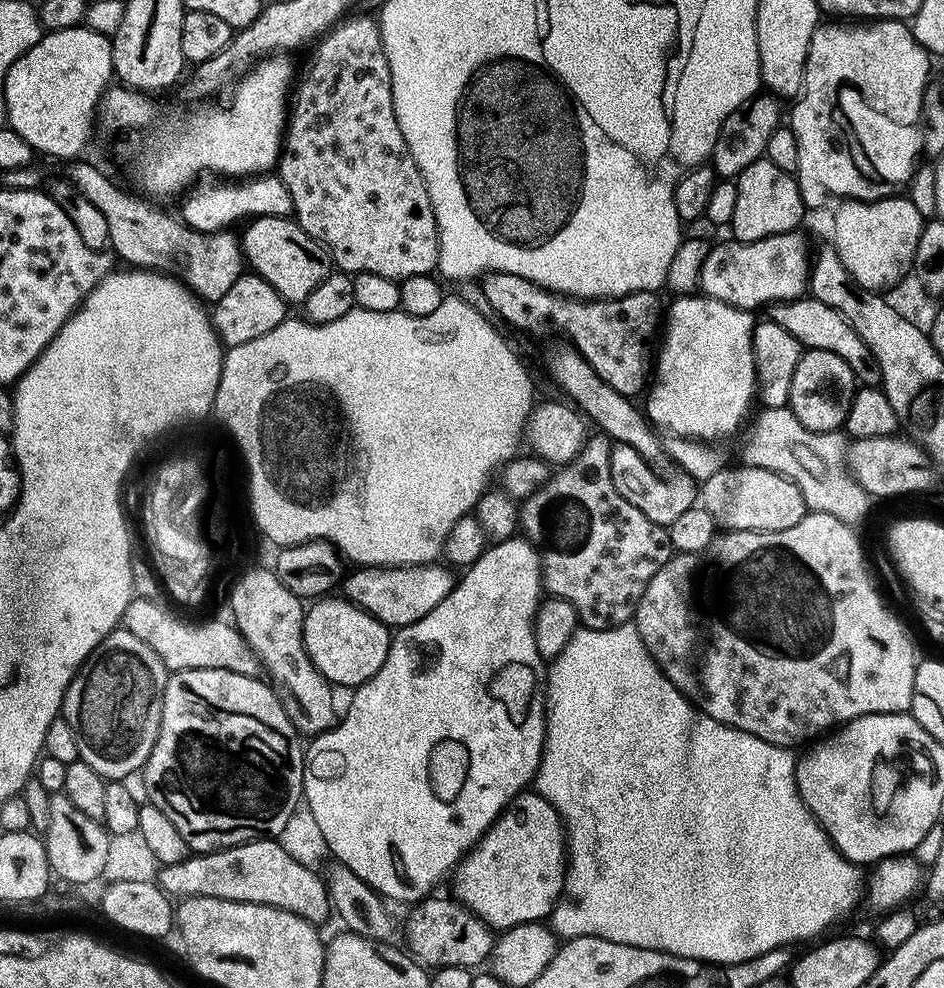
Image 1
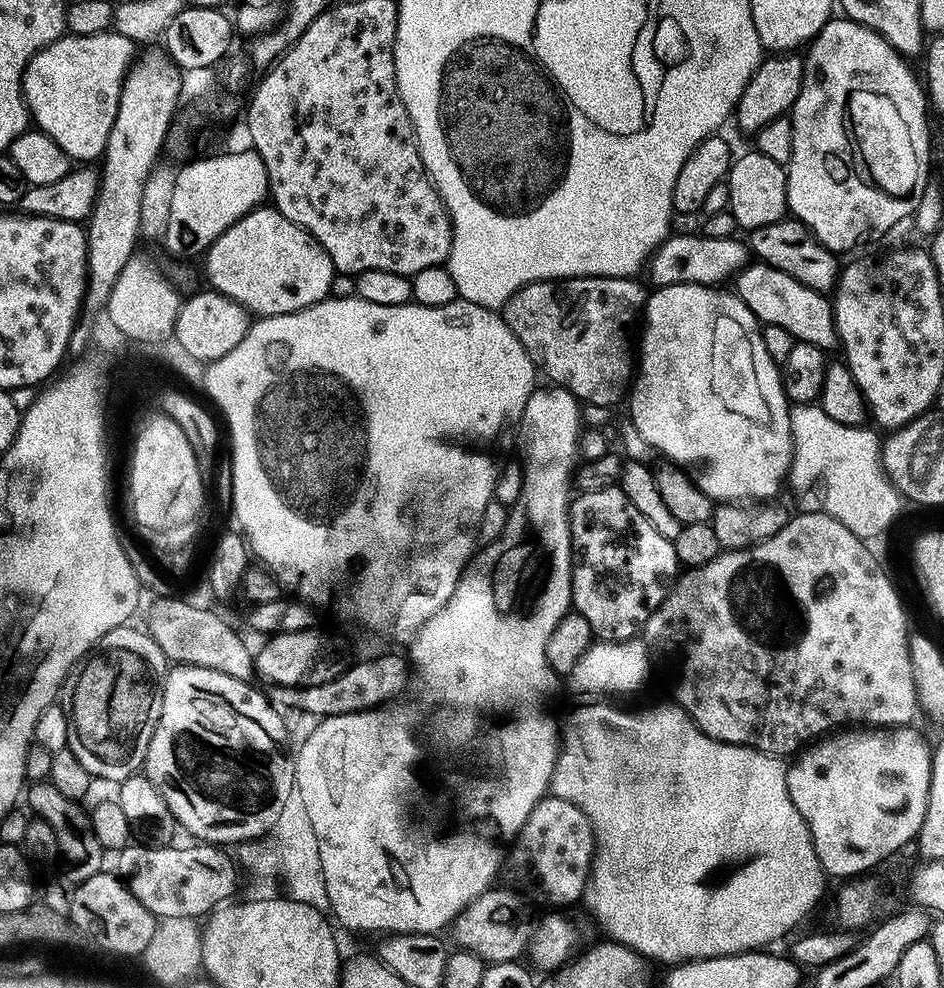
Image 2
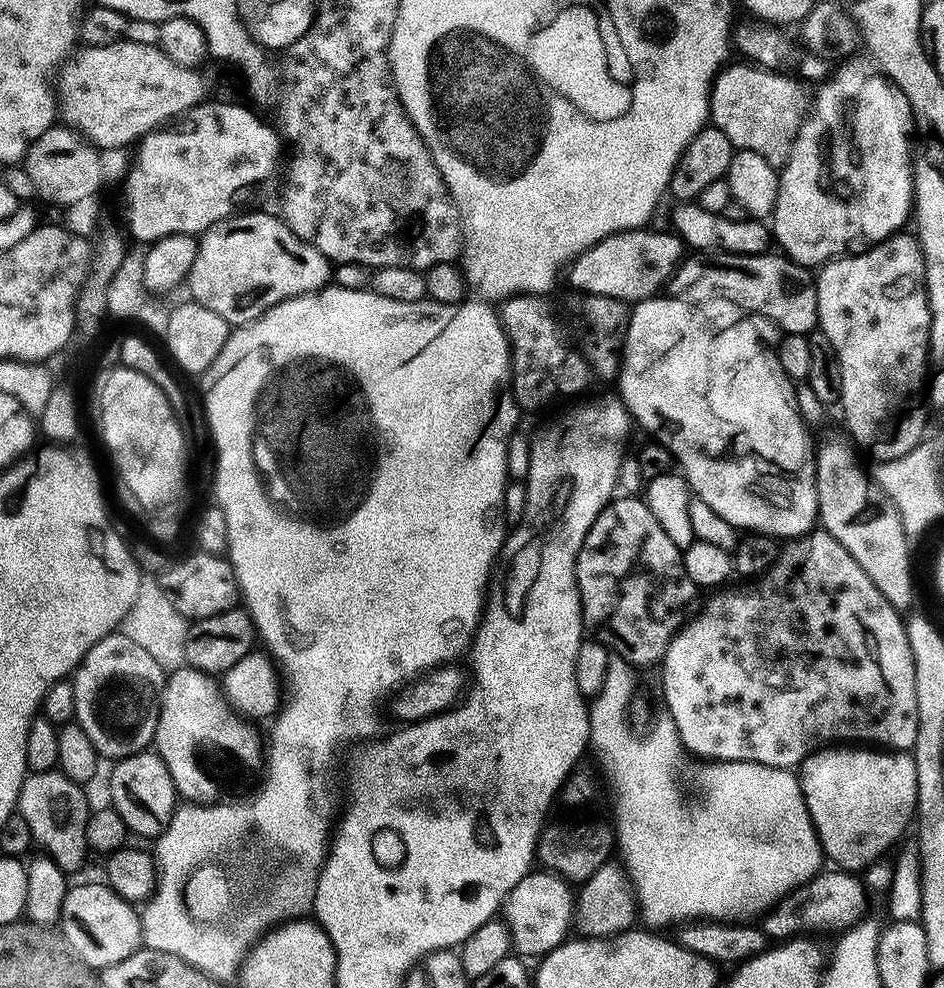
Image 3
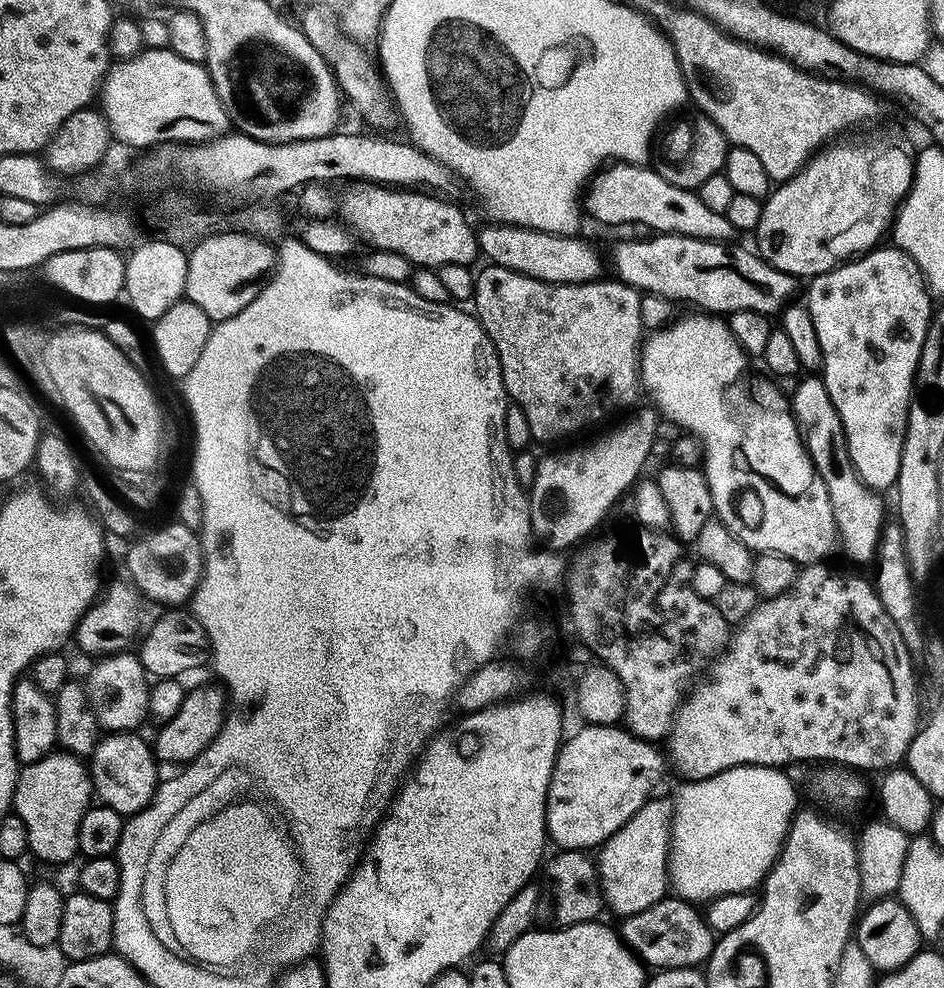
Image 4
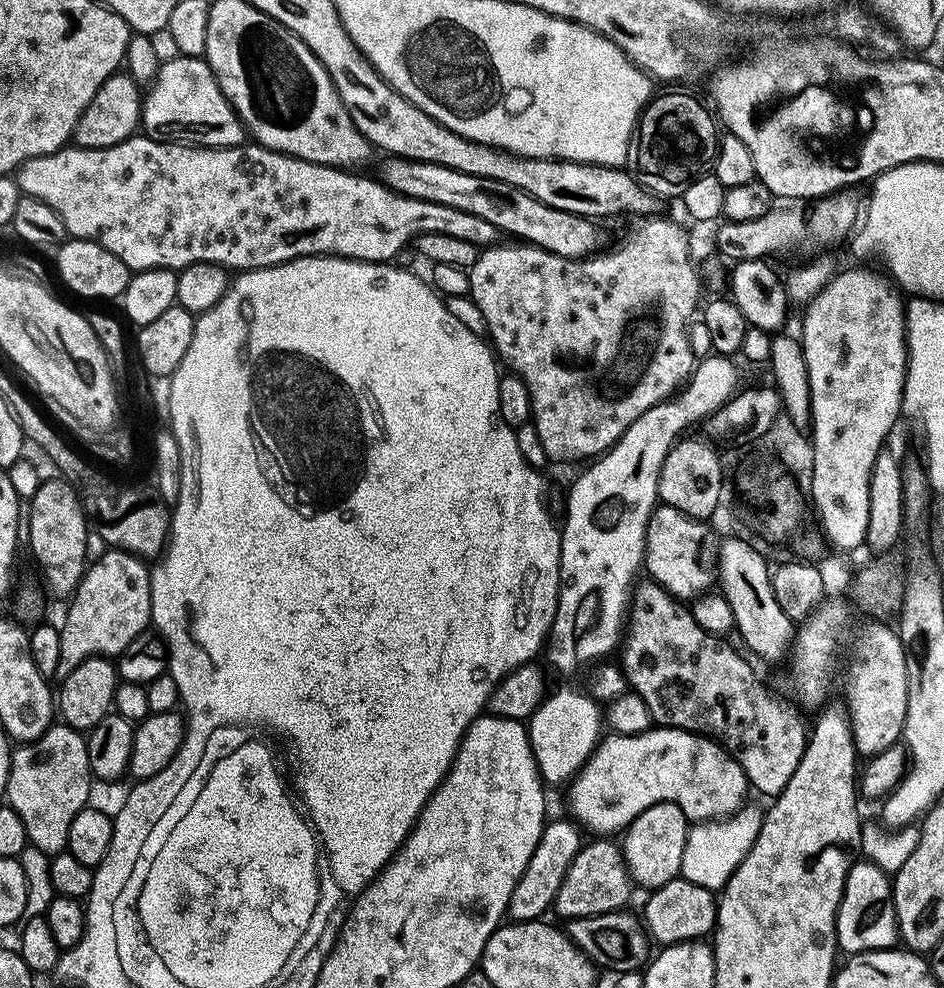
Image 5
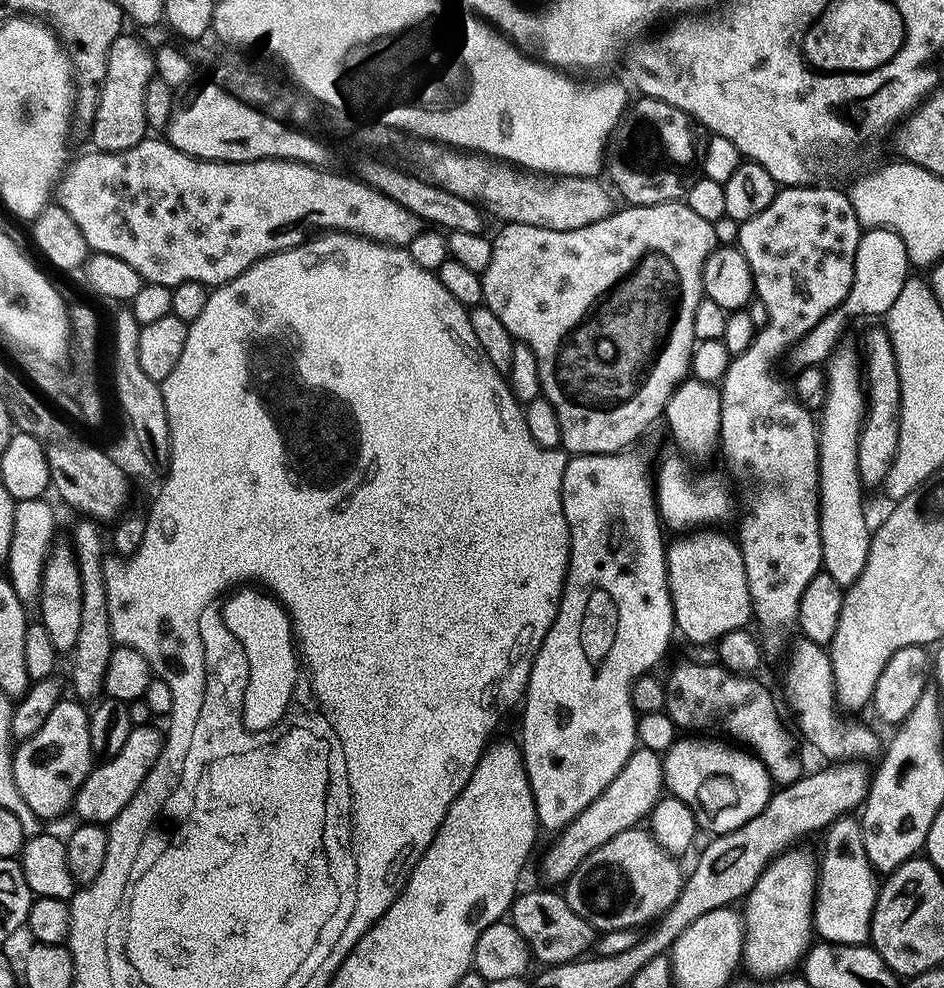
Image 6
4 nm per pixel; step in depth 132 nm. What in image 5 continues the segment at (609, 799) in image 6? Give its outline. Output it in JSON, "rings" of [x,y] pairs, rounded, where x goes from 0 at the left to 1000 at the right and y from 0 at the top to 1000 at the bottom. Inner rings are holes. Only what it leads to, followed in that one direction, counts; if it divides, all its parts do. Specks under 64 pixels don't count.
{"rings":[[[582,829],[576,835],[574,844],[570,848],[570,856],[566,856],[566,864],[561,868],[561,872],[557,877],[557,881],[553,881],[553,889],[549,889],[549,897],[544,897],[544,905],[540,905],[540,913],[538,914],[537,926],[543,932],[553,931],[570,931],[577,925],[579,919],[584,920],[589,913],[589,906],[595,897],[595,889],[600,889],[600,881],[604,877],[604,872],[608,872],[608,868],[614,863],[617,857],[615,839],[611,837],[605,829],[585,830]]]}

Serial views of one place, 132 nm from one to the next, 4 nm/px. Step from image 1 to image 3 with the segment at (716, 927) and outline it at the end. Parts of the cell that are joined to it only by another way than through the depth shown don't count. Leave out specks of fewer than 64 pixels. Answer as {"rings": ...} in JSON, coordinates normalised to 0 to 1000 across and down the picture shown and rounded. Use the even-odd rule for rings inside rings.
{"rings":[[[648,666],[644,669],[644,677],[642,678],[642,686],[638,690],[635,700],[630,704],[626,705],[625,716],[623,718],[623,731],[624,731],[624,743],[623,751],[625,754],[625,761],[628,761],[631,764],[631,773],[636,776],[636,781],[640,784],[640,789],[644,793],[644,798],[648,801],[648,826],[647,829],[650,831],[650,841],[653,843],[653,858],[655,859],[655,870],[659,876],[661,883],[665,887],[665,892],[669,895],[669,901],[674,904],[674,913],[676,916],[676,927],[679,932],[683,931],[685,938],[691,941],[703,941],[703,938],[707,935],[716,935],[715,937],[724,936],[726,933],[792,933],[798,929],[804,928],[806,925],[813,924],[819,916],[826,914],[831,908],[836,905],[842,904],[843,898],[855,896],[856,892],[864,886],[865,883],[870,882],[871,876],[869,873],[874,873],[875,867],[869,857],[869,849],[864,843],[864,838],[860,835],[860,829],[856,823],[856,817],[852,811],[852,805],[847,799],[847,786],[842,780],[833,778],[833,777],[821,777],[820,775],[811,775],[810,773],[800,773],[799,771],[790,771],[789,769],[743,769],[740,767],[734,767],[730,761],[725,757],[725,752],[720,749],[720,744],[718,743],[712,726],[703,723],[700,724],[700,729],[692,728],[690,732],[681,738],[682,741],[677,745],[676,742],[669,741],[674,740],[671,737],[671,734],[667,732],[666,728],[666,714],[671,712],[672,702],[669,699],[674,696],[674,684],[672,681],[671,673],[664,672],[662,668],[656,666]]]}

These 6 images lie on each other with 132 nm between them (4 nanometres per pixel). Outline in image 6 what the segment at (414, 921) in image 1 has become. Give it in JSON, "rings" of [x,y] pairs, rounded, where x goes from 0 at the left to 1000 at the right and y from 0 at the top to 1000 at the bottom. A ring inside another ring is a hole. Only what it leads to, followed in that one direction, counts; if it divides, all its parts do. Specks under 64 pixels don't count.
{"rings":[[[675,836],[646,848],[642,856],[633,856],[629,864],[625,864],[604,885],[604,889],[596,896],[595,906],[597,912],[617,929],[622,935],[635,941],[637,944],[655,942],[660,939],[677,940],[677,935],[690,936],[696,929],[702,927],[703,922],[718,909],[718,905],[725,896],[726,884],[720,883],[716,876],[717,867],[707,862],[691,847],[690,841]]]}

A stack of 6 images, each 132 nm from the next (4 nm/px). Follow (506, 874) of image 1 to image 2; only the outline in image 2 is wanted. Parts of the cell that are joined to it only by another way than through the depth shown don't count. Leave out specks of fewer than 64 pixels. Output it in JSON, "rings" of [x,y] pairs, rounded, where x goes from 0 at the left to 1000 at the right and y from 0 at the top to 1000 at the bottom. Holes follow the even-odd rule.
{"rings":[[[578,804],[561,820],[561,828],[553,836],[553,840],[547,845],[547,850],[536,867],[537,878],[543,879],[555,891],[572,898],[572,907],[581,917],[597,917],[593,915],[606,915],[613,912],[619,905],[619,899],[623,895],[623,886],[627,880],[627,869],[631,863],[631,845],[625,836],[625,828],[608,812],[600,812],[600,808]]]}

